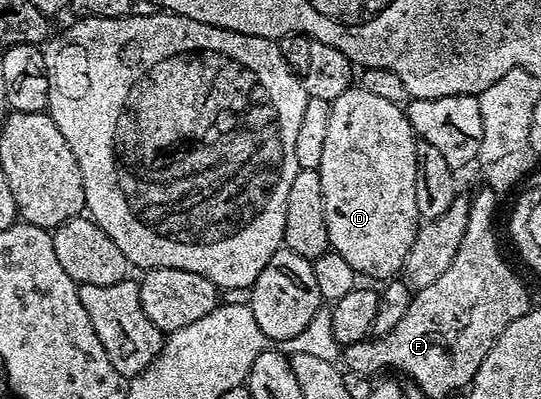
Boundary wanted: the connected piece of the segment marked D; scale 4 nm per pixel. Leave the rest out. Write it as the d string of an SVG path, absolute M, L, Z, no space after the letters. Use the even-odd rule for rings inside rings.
M353 85L341 97L331 100L329 130L321 157L319 176L325 201L325 229L329 233L330 250L345 258L360 276L386 281L402 272L405 257L417 237L421 222L417 213L417 189L421 186L415 152L415 130L407 120L406 110L393 101L384 101L374 93Z

